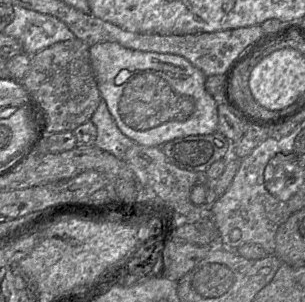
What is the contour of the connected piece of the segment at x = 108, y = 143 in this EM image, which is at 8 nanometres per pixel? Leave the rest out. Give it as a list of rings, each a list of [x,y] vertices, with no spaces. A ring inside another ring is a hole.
[[[103,99],[90,120],[97,128],[95,145],[124,160],[127,149],[135,143],[118,128]]]

